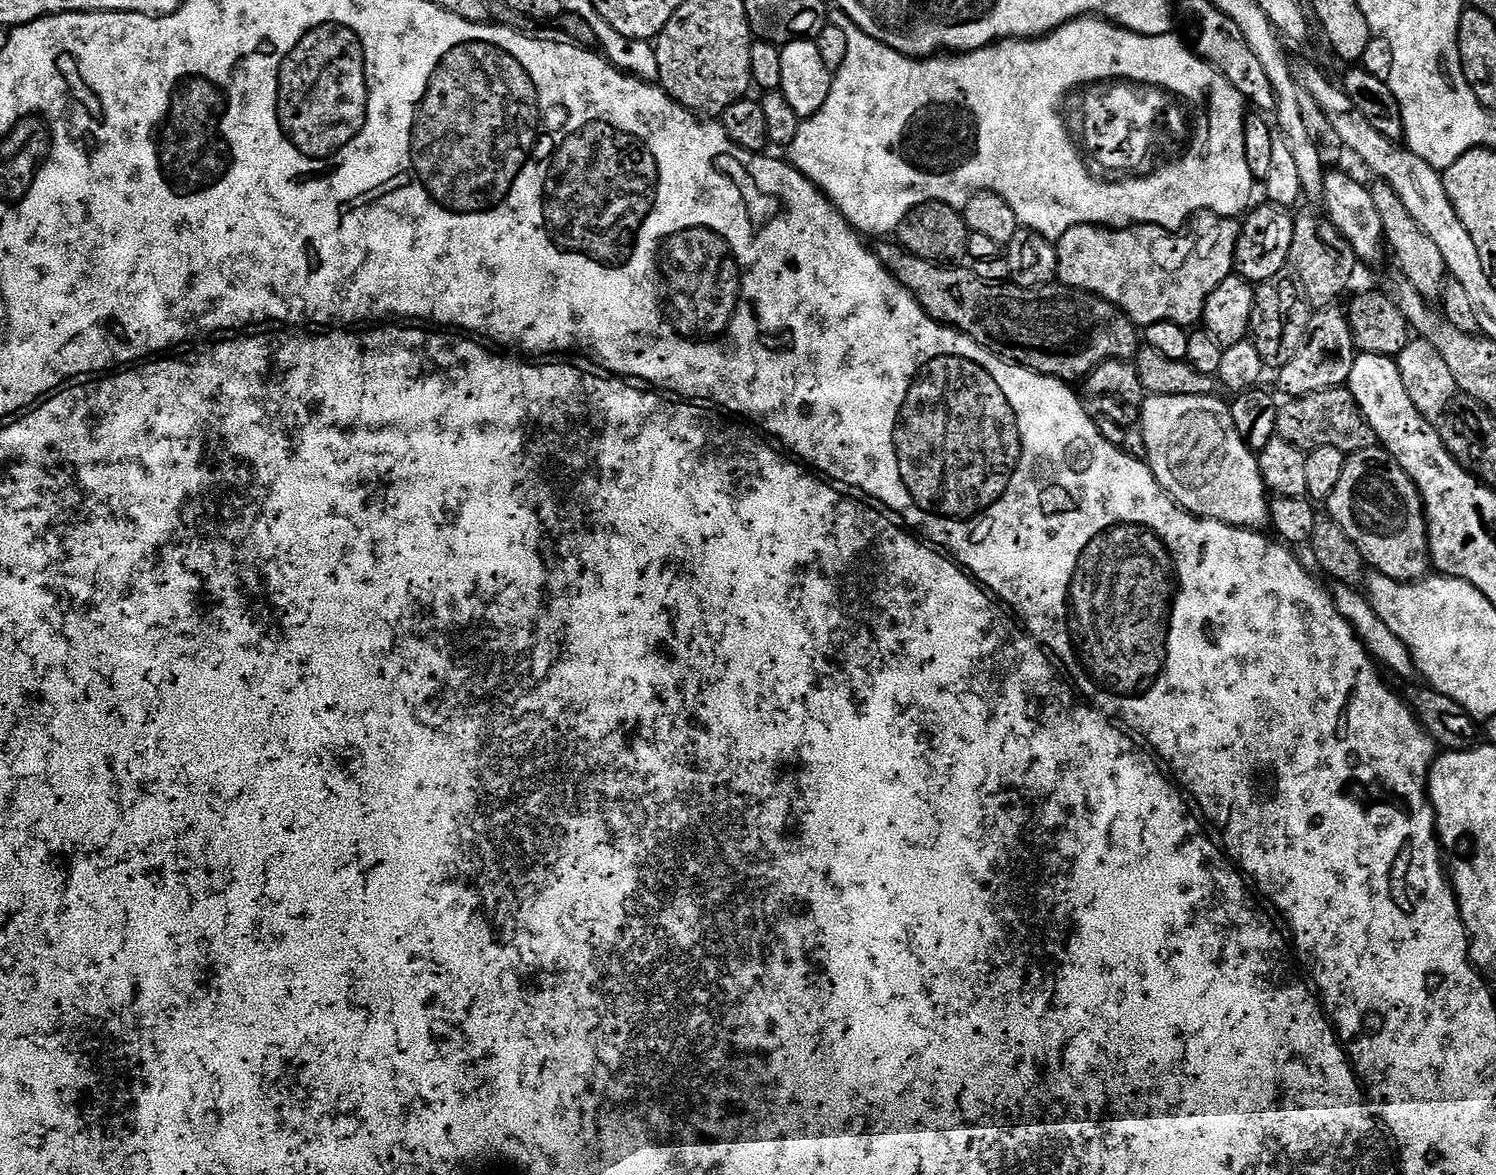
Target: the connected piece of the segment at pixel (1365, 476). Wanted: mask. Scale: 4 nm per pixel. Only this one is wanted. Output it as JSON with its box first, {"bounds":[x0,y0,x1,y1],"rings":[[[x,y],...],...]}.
{"bounds":[1326,447,1429,582],"rings":[[[1383,447],[1358,450],[1347,457],[1342,467],[1342,476],[1328,496],[1326,507],[1330,519],[1338,522],[1338,526],[1342,526],[1346,534],[1350,534],[1350,542],[1358,546],[1365,565],[1371,571],[1381,572],[1386,578],[1401,582],[1415,582],[1429,575],[1428,517],[1424,515],[1424,500],[1406,470],[1402,470],[1402,466],[1398,466],[1396,459],[1384,451]]]}

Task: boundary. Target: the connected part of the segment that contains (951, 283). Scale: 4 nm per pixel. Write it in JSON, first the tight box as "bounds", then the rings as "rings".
{"bounds":[875,242,1142,382],"rings":[[[880,242],[875,245],[876,257],[886,266],[893,278],[922,306],[922,310],[939,324],[962,332],[978,342],[987,352],[993,352],[1010,364],[1021,364],[1031,372],[1054,376],[1065,382],[1080,382],[1107,360],[1132,360],[1142,347],[1138,326],[1118,306],[1084,292],[1081,288],[1068,288],[1059,282],[1043,288],[1020,288],[1014,283],[991,284],[978,278],[968,266],[945,266],[910,254],[896,242]]]}

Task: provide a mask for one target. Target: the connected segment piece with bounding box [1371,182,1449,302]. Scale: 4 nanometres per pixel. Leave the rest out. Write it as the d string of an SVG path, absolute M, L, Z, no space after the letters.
M1376 182L1371 185L1374 198L1374 210L1382 218L1382 230L1384 231L1384 243L1390 249L1390 256L1396 259L1399 275L1404 276L1422 294L1422 298L1429 302L1439 301L1445 280L1449 279L1446 258L1438 250L1437 244L1414 222L1410 210L1402 206L1402 198L1394 194L1394 190L1386 183Z

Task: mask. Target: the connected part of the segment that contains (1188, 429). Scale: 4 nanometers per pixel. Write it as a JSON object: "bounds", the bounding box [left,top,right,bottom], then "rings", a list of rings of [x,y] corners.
{"bounds":[1138,395,1269,530],"rings":[[[1149,395],[1140,405],[1138,431],[1143,451],[1148,451],[1146,463],[1156,476],[1161,488],[1176,501],[1185,512],[1201,520],[1217,520],[1235,528],[1264,530],[1269,527],[1268,505],[1264,479],[1260,473],[1257,453],[1242,442],[1234,426],[1231,407],[1216,396],[1154,396]]]}

